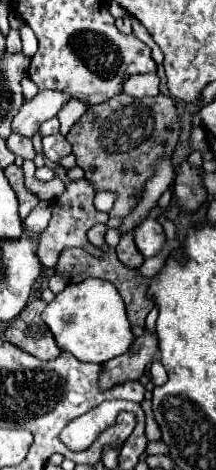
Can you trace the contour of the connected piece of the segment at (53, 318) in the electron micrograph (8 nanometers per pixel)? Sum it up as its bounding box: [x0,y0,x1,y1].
[43,279,135,363]

